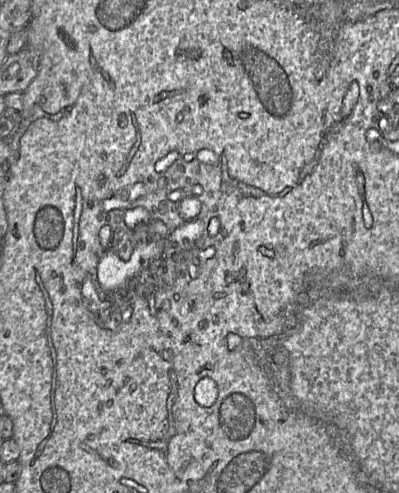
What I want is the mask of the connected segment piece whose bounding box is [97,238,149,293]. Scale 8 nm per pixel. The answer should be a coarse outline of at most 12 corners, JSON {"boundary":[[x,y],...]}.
{"boundary":[[108,238],[97,266],[105,293],[122,290],[141,271],[136,247],[123,260]]}

